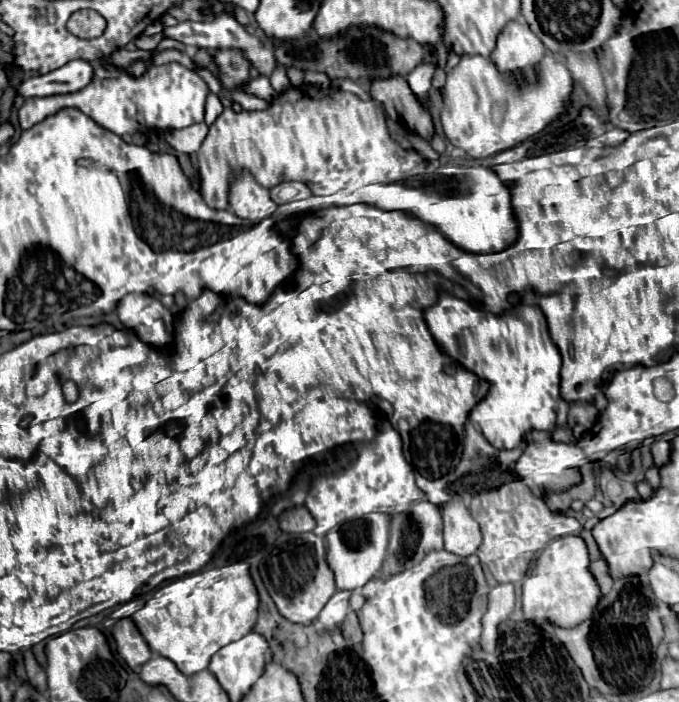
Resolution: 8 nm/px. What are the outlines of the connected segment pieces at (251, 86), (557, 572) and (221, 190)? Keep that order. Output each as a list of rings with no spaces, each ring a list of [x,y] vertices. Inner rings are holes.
[[[261,75],[261,77],[257,77],[257,79],[251,79],[251,81],[243,87],[243,91],[253,93],[253,95],[265,99],[265,101],[271,101],[271,99],[275,97],[275,89],[271,87],[271,83],[269,83],[269,79],[267,79],[265,75]]]
[[[565,535],[553,539],[535,561],[529,579],[523,581],[525,617],[535,625],[543,625],[547,621],[559,627],[573,627],[589,619],[601,597],[599,583],[591,573],[589,565],[591,565],[589,549],[581,535]]]
[[[301,85],[301,87],[291,87],[287,89],[285,93],[277,95],[273,99],[273,103],[263,109],[263,111],[241,111],[241,113],[235,113],[233,109],[223,109],[223,113],[217,117],[217,121],[211,125],[209,129],[209,135],[207,139],[203,141],[201,149],[197,151],[197,167],[199,167],[199,181],[201,181],[201,195],[205,199],[205,203],[213,209],[227,209],[227,193],[229,193],[229,181],[231,181],[231,175],[233,171],[237,169],[249,169],[251,175],[255,177],[255,181],[267,189],[273,189],[275,185],[283,183],[283,181],[303,181],[313,195],[331,195],[331,193],[337,193],[341,189],[347,189],[347,191],[355,191],[363,185],[371,185],[371,183],[395,183],[395,181],[401,181],[401,179],[407,179],[407,177],[415,177],[415,175],[421,175],[425,173],[425,159],[417,153],[417,151],[411,151],[411,149],[403,149],[391,135],[389,135],[389,129],[387,129],[387,119],[385,119],[385,113],[381,109],[379,103],[375,101],[363,101],[359,99],[357,95],[353,93],[345,93],[345,91],[339,91],[339,89],[319,89],[319,87],[313,87],[313,85]]]

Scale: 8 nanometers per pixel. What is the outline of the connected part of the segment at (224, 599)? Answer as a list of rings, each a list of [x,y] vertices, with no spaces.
[[[214,556],[200,571],[159,587],[153,593],[153,597],[147,600],[145,607],[139,609],[131,617],[135,621],[135,625],[139,625],[139,633],[143,633],[143,639],[147,641],[147,645],[151,645],[151,651],[161,657],[171,659],[183,675],[195,675],[195,673],[203,671],[209,665],[211,657],[221,647],[251,633],[251,629],[257,621],[259,597],[257,597],[257,589],[249,575],[249,565],[245,561],[236,561],[232,564],[230,562],[233,561],[229,561],[225,566],[215,567],[213,559]]]

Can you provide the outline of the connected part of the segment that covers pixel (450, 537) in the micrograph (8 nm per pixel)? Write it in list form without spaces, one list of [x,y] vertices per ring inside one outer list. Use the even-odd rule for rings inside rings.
[[[453,497],[441,507],[441,515],[445,523],[445,549],[463,557],[473,555],[481,545],[481,529],[463,501]]]

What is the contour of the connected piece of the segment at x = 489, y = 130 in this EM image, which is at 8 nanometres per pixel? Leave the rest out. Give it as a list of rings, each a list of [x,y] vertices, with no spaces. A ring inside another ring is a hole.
[[[545,55],[539,63],[539,79],[533,85],[511,81],[487,57],[461,57],[459,65],[447,73],[447,83],[441,89],[443,131],[455,147],[465,149],[475,159],[507,151],[565,115],[571,107],[573,87],[575,81],[563,55]]]

